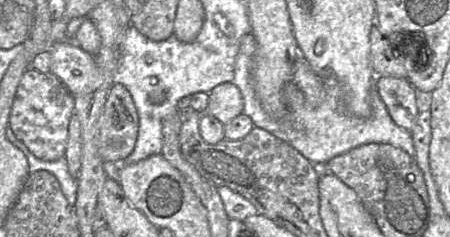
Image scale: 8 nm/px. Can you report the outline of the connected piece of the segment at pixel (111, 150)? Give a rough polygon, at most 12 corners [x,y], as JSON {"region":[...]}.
{"region":[[114,84],[98,120],[98,154],[122,163],[134,150],[138,114]]}

